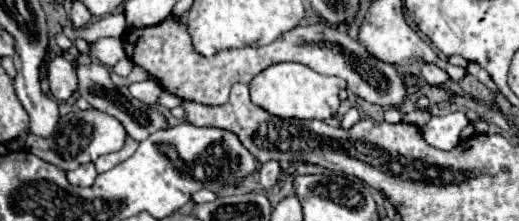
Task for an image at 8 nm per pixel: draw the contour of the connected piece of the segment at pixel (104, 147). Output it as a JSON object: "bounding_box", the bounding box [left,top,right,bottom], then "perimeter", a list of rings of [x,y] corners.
{"bounding_box":[26,108,128,172],"perimeter":[[[90,108],[84,112],[78,110],[78,112],[70,112],[70,114],[62,116],[58,122],[58,128],[54,130],[54,136],[50,136],[46,140],[28,134],[26,136],[26,148],[32,154],[36,154],[38,158],[42,158],[42,160],[58,166],[60,170],[68,172],[68,170],[76,170],[80,164],[94,162],[102,154],[122,150],[126,144],[126,138],[128,138],[128,132],[118,118],[114,118],[102,110]]]}

